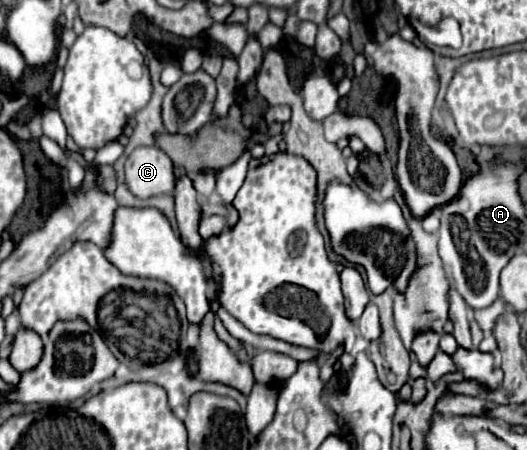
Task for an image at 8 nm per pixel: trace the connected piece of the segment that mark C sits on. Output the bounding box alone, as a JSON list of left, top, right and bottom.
[125,146,175,198]

